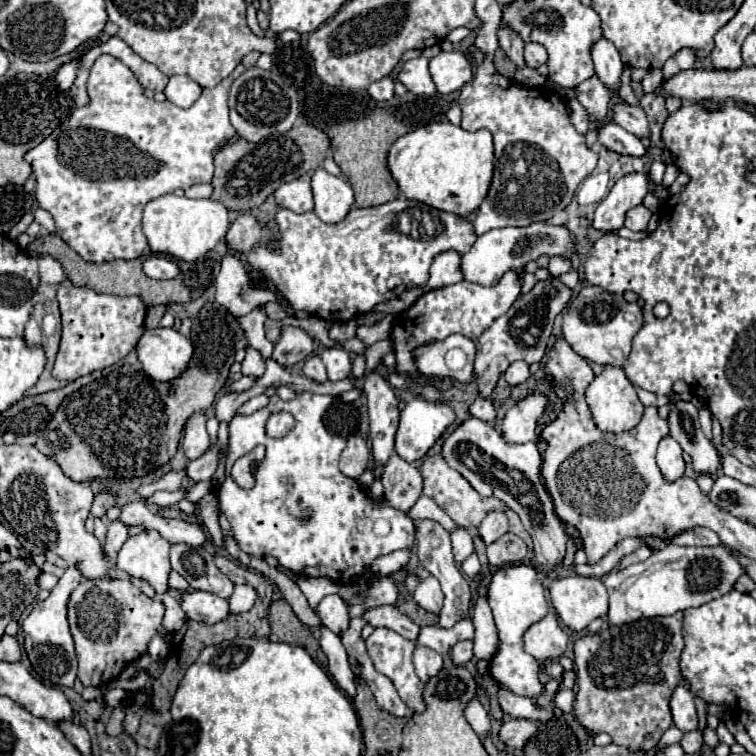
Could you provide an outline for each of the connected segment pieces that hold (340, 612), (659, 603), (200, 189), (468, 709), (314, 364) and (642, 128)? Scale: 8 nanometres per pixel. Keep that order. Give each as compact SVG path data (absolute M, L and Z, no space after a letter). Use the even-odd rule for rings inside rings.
M327 594L317 606L317 614L321 622L335 634L341 634L345 626L349 626L349 614L339 594Z
M669 542L663 550L653 552L645 562L633 564L625 570L613 568L603 576L603 584L609 592L609 624L621 626L641 618L671 616L679 610L701 606L733 590L733 584L741 574L743 570L739 562L723 546L697 548Z
M197 184L197 186L191 186L189 190L185 190L185 196L187 198L209 198L211 192L213 192L211 184Z
M477 698L469 700L465 704L465 718L467 722L471 724L471 728L479 734L479 736L485 736L485 732L491 730L491 720L489 720L489 714L487 710L481 706L481 702Z
M311 356L305 360L303 364L303 374L315 382L327 382L327 372L325 372L325 364L319 356Z
M615 102L611 112L613 112L613 120L619 126L623 126L627 132L635 134L637 138L649 136L649 124L647 124L647 118L641 106L631 106L627 102Z

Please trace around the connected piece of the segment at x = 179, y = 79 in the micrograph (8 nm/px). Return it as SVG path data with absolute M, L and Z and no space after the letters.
M171 76L165 88L165 96L175 106L189 108L201 96L201 86L189 76Z

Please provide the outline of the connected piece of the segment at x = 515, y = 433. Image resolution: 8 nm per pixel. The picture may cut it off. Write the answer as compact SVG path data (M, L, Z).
M533 394L523 400L519 400L515 406L511 406L503 420L499 422L499 430L505 442L509 444L523 444L533 440L535 424L541 418L541 414L547 408L547 398L543 394Z

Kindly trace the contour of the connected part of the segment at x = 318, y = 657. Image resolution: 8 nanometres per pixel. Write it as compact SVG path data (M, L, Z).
M275 600L269 606L269 626L271 626L271 634L269 640L271 642L287 642L287 644L295 644L305 648L311 658L325 668L327 666L327 658L319 648L317 638L313 636L313 632L293 614L291 606L285 600Z

